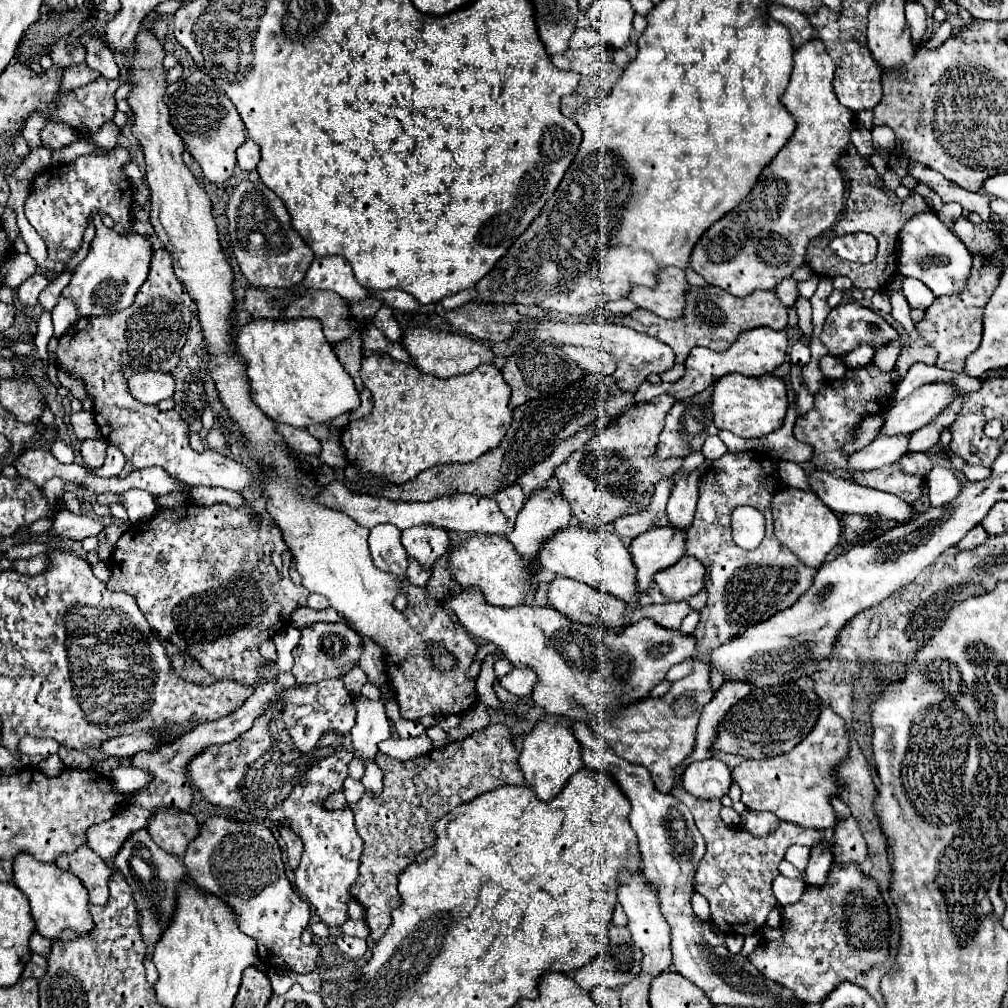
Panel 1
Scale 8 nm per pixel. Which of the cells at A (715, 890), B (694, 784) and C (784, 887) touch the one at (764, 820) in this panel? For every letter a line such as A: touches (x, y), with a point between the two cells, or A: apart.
A: touches (759, 836)
B: apart
C: apart

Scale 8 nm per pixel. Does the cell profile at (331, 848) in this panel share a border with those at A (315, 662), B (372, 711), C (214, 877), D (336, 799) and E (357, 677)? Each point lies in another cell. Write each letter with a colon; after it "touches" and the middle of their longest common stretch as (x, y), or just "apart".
A: touches (320, 681)
B: touches (353, 726)
C: touches (302, 897)
D: touches (327, 797)
E: touches (346, 689)

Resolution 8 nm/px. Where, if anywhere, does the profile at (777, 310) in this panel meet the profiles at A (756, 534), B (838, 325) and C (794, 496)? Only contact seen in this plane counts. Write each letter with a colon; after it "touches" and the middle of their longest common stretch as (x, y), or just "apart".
A: apart
B: apart
C: apart

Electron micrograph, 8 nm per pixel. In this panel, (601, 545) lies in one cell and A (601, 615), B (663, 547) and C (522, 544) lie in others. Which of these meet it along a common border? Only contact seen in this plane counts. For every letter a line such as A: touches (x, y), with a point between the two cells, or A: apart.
A: touches (592, 587)
B: touches (635, 570)
C: touches (546, 540)

